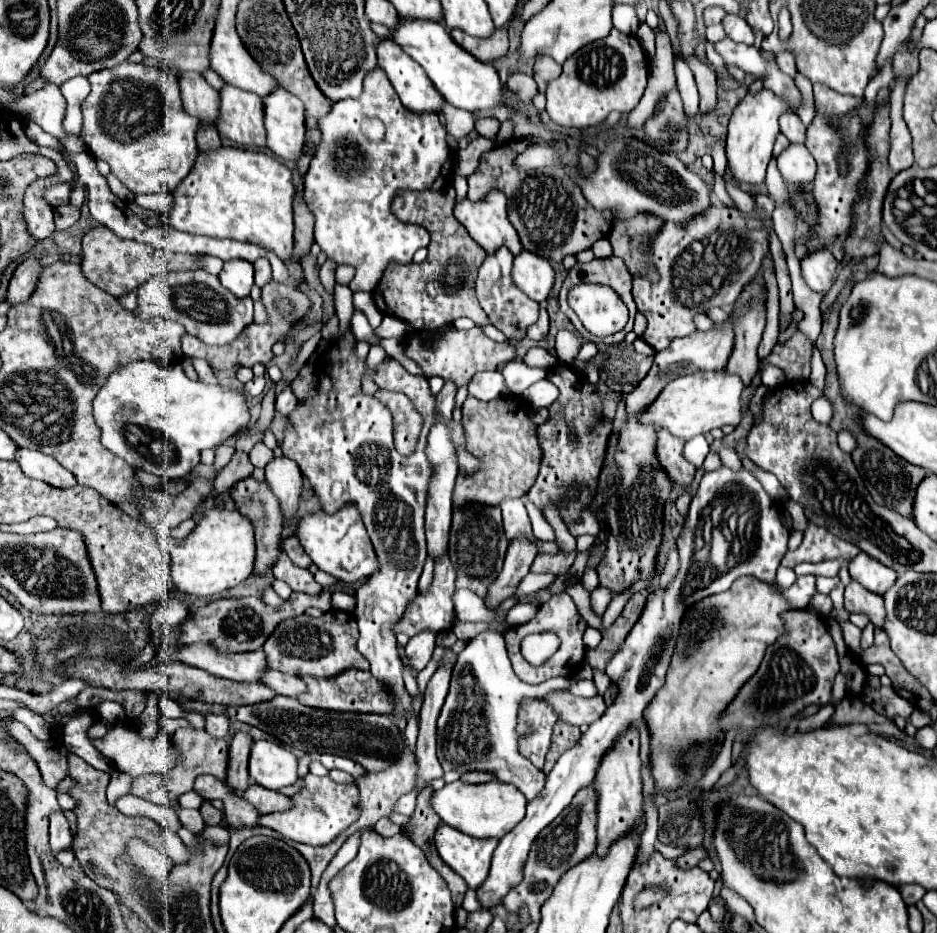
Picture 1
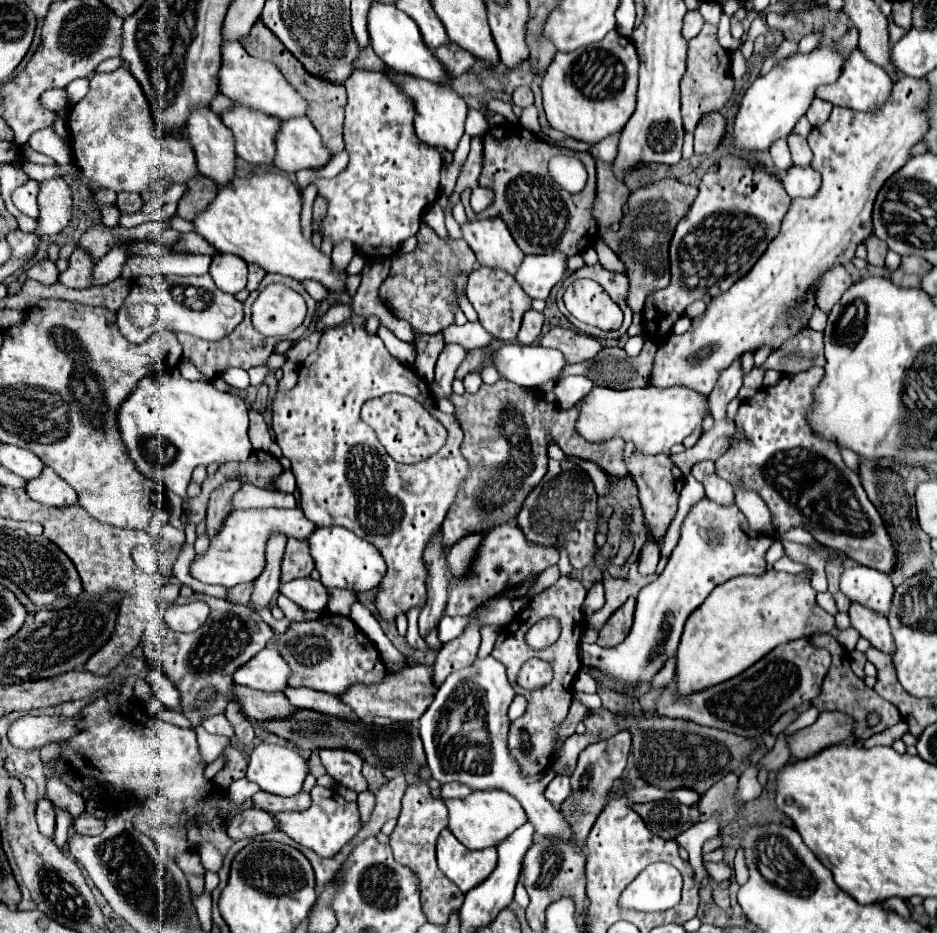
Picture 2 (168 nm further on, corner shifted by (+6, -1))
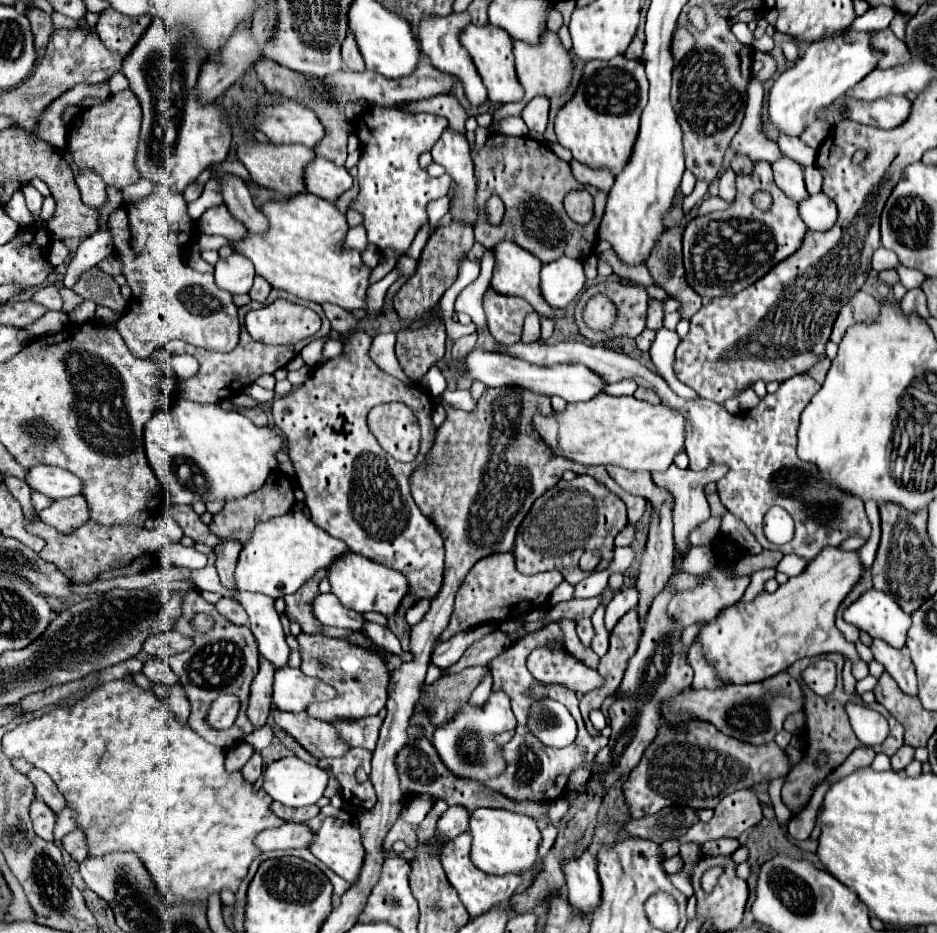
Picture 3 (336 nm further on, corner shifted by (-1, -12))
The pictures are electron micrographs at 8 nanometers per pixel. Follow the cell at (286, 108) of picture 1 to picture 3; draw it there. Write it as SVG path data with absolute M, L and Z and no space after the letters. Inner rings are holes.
M315 154L303 172L305 188L311 194L317 194L319 198L327 198L331 202L335 202L335 198L339 198L339 194L349 190L353 184L351 174L343 166L329 162L321 154Z

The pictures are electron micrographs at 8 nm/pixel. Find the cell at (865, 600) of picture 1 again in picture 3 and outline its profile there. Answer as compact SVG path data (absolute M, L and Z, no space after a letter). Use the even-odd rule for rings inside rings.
M883 640L871 642L871 652L877 662L885 666L885 670L895 678L899 688L909 694L917 696L917 678L915 678L915 666L911 658L903 650L895 650L893 646L887 646Z

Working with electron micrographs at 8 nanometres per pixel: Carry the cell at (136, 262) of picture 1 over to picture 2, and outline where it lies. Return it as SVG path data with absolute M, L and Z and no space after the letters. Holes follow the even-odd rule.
M76 249L70 257L70 265L64 273L60 273L58 277L58 283L66 285L66 287L72 287L72 289L84 289L88 287L90 279L92 279L92 261L90 261L90 255Z

